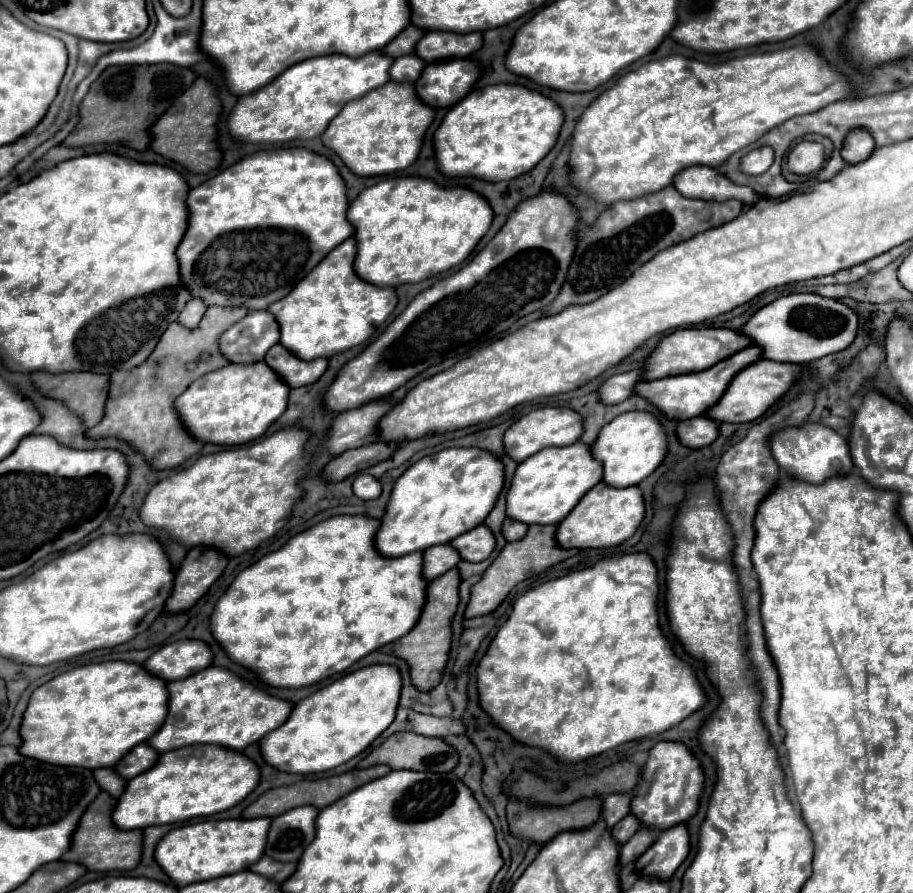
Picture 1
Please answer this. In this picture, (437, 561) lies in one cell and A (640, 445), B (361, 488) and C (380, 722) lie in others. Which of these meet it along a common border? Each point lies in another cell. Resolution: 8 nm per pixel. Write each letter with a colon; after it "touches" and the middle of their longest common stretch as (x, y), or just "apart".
A: apart
B: apart
C: apart

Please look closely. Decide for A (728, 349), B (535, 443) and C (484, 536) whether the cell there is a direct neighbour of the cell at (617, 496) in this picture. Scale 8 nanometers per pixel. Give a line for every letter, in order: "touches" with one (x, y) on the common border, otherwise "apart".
A: apart
B: apart
C: apart

